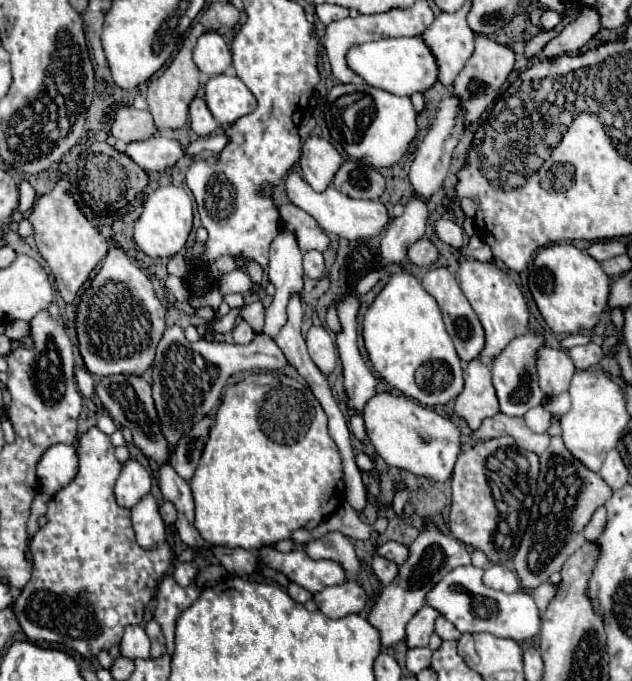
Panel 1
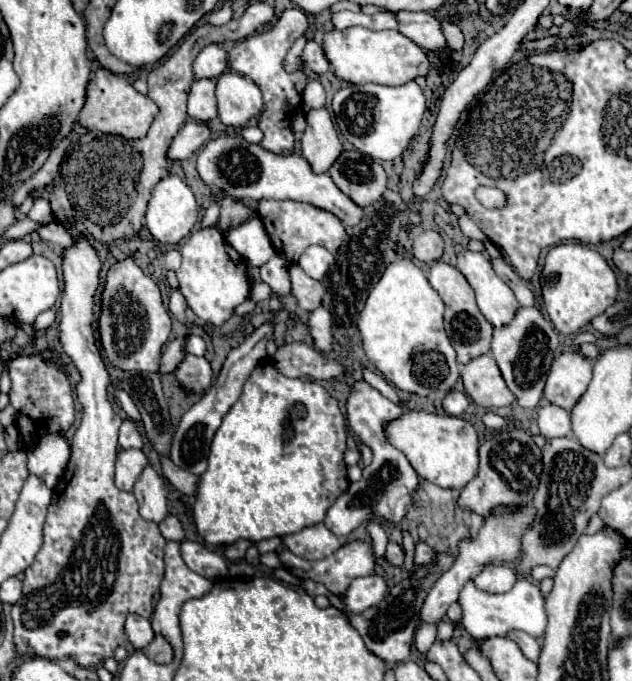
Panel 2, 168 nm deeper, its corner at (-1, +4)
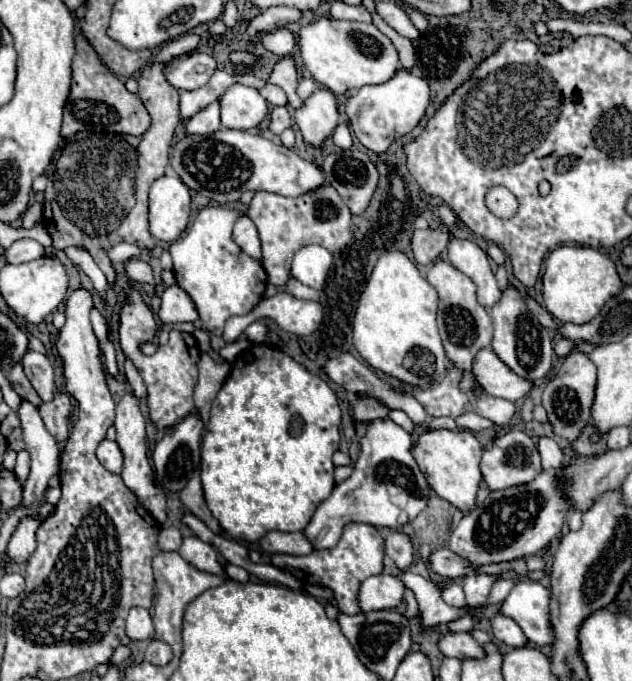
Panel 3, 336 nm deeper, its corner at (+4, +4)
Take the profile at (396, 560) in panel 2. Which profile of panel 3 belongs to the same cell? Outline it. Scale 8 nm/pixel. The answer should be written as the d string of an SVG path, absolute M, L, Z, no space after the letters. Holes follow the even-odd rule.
M391 532L385 538L385 552L399 570L407 570L413 562L413 542L405 532Z

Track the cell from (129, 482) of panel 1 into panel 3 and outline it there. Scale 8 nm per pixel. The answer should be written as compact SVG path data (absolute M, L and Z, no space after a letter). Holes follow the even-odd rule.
M105 438L105 440L97 446L97 458L99 458L99 462L101 462L107 470L111 470L113 474L119 474L119 470L121 470L121 466L123 466L123 454L121 454L117 442Z

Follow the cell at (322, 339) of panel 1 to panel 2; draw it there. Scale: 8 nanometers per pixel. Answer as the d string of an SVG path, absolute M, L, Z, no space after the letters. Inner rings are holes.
M320 306L312 312L312 316L308 320L308 330L314 340L314 348L320 350L322 354L328 354L332 350L334 336L332 336L332 318L326 308Z

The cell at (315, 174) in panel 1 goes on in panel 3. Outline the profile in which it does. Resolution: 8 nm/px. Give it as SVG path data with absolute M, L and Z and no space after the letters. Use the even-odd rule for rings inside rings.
M315 90L297 110L295 122L303 134L303 140L313 146L321 146L327 136L339 124L339 110L337 110L337 96L327 90Z

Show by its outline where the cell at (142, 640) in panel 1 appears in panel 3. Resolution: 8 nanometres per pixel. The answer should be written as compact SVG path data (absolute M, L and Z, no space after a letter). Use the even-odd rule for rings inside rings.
M131 608L127 616L127 636L131 640L145 640L153 638L153 620L147 608Z

